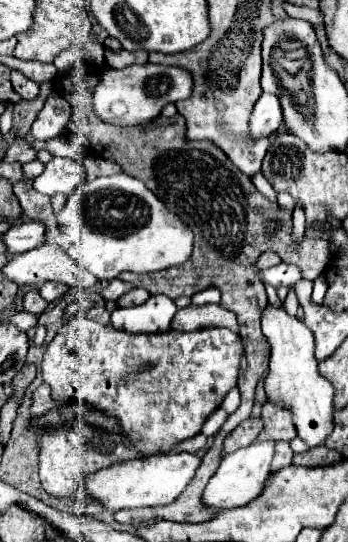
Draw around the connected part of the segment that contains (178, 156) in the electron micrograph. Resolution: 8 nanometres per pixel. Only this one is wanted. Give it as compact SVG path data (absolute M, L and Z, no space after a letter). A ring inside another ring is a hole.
M79 61L75 69L61 77L67 85L63 91L65 97L73 103L77 111L87 115L87 125L91 123L91 137L85 137L91 145L91 149L103 157L119 163L123 171L127 171L133 177L139 177L165 205L179 213L179 217L191 227L195 233L195 245L189 261L185 261L179 267L169 267L163 271L157 271L153 275L127 275L121 273L119 277L125 281L131 281L135 287L145 287L151 293L163 293L171 299L177 299L181 295L195 295L197 291L203 291L211 285L217 285L221 289L221 305L237 315L239 321L239 333L245 337L245 355L241 361L241 375L239 375L239 391L241 391L241 405L235 413L229 415L221 431L213 437L213 445L203 455L201 467L197 469L195 481L185 489L185 493L173 501L173 505L165 507L145 507L145 509L121 509L115 513L115 521L141 525L141 523L153 523L153 521L175 521L175 523L201 523L211 517L215 517L219 511L213 507L207 507L203 503L203 489L217 471L221 459L223 459L223 441L231 433L235 425L239 425L243 419L251 415L253 399L255 399L255 387L265 369L269 367L269 343L265 335L261 333L259 317L267 307L267 295L263 283L253 275L253 261L267 250L273 250L279 254L283 262L294 264L301 269L303 279L313 281L317 275L321 275L329 261L329 243L315 241L315 239L303 239L301 249L293 249L292 215L287 215L279 205L265 201L265 197L255 189L251 179L241 173L233 163L225 157L225 153L209 143L209 141L189 141L185 137L185 119L177 113L175 117L157 117L155 121L121 129L107 123L101 123L99 117L91 111L91 95L93 87L97 85L99 75L87 67L87 63ZM278 221L279 228L275 235L267 235L267 223Z

